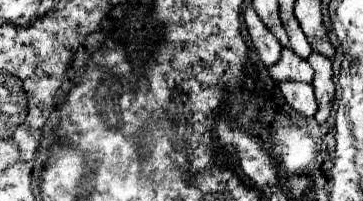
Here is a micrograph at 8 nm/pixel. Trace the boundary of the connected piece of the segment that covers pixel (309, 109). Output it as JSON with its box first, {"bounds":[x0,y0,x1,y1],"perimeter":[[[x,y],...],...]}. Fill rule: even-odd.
{"bounds":[278,80,316,116],"perimeter":[[[286,80],[278,84],[286,102],[298,110],[302,116],[314,116],[316,114],[316,100],[314,100],[314,88],[308,82],[298,80]]]}

